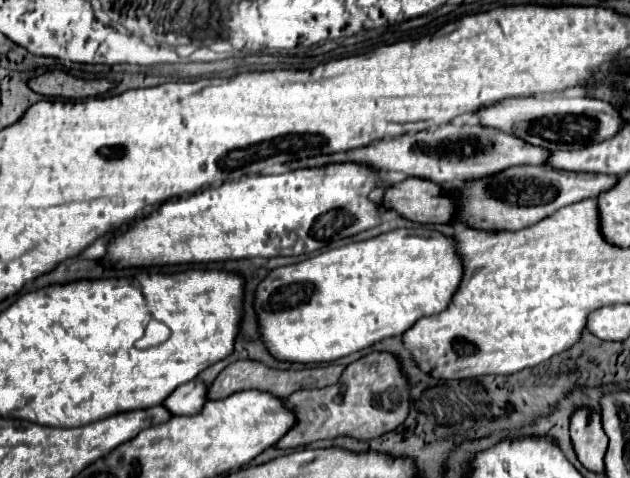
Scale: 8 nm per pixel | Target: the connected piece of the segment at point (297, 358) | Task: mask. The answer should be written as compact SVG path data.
M416 226L398 228L364 242L352 242L342 248L322 252L298 264L274 268L256 292L254 308L260 318L262 340L278 360L310 364L334 362L384 338L404 334L420 318L440 314L448 308L464 276L462 256L456 248L458 242L454 236Z

